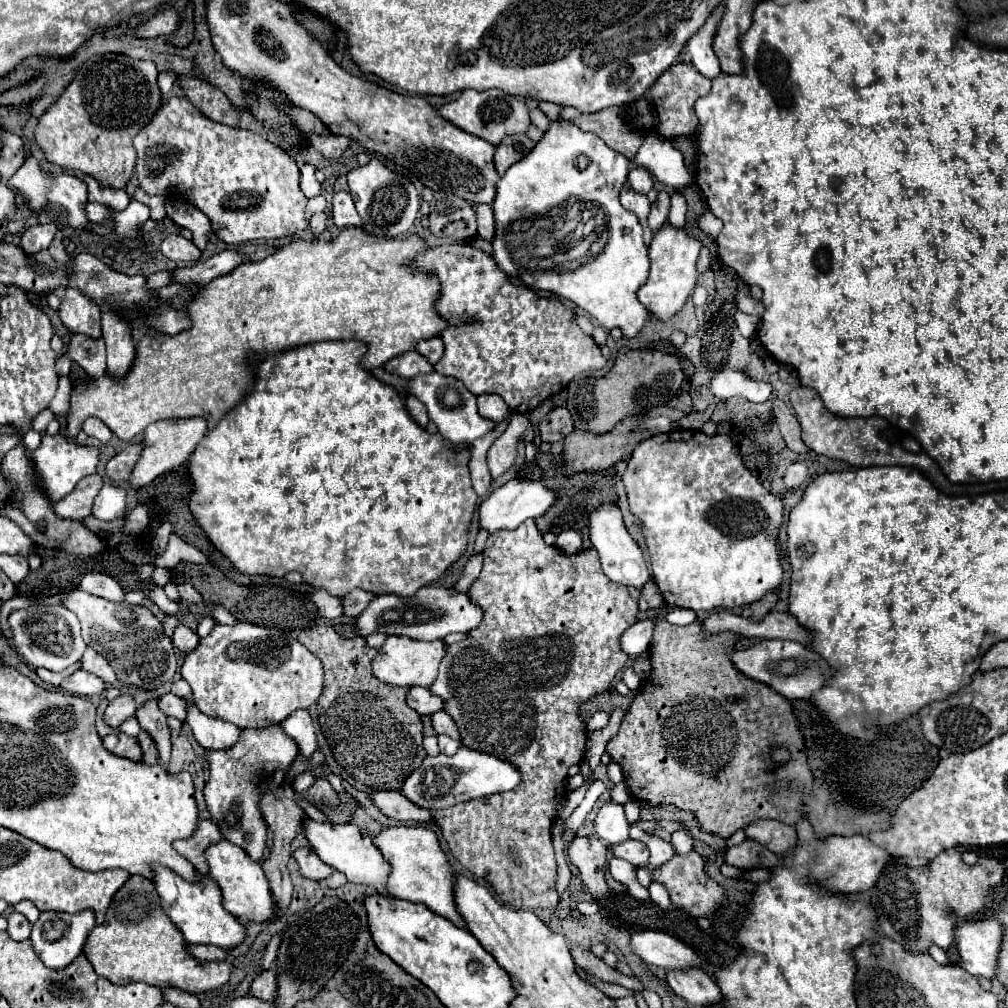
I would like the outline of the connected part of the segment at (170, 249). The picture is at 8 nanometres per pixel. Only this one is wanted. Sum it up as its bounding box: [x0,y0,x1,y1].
[160,234,200,262]

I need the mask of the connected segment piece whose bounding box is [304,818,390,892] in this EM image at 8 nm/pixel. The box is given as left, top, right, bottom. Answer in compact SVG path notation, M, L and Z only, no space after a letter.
M310 818L304 820L304 832L314 848L314 852L334 870L344 872L348 882L354 884L368 884L376 886L380 892L386 892L386 880L390 876L390 864L386 864L382 852L378 852L378 846L374 844L372 836L368 832L362 832L354 824L320 824Z

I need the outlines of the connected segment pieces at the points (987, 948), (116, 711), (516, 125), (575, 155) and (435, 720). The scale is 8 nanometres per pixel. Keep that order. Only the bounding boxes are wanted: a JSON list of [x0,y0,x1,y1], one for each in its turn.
[[954,916,1000,976],[104,694,136,728],[438,90,530,146],[492,120,652,338],[432,710,460,740]]

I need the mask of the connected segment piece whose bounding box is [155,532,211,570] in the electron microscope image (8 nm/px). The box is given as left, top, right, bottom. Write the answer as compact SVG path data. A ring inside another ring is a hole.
M172 532L164 553L156 558L155 565L172 570L182 561L202 565L211 563L208 556Z

